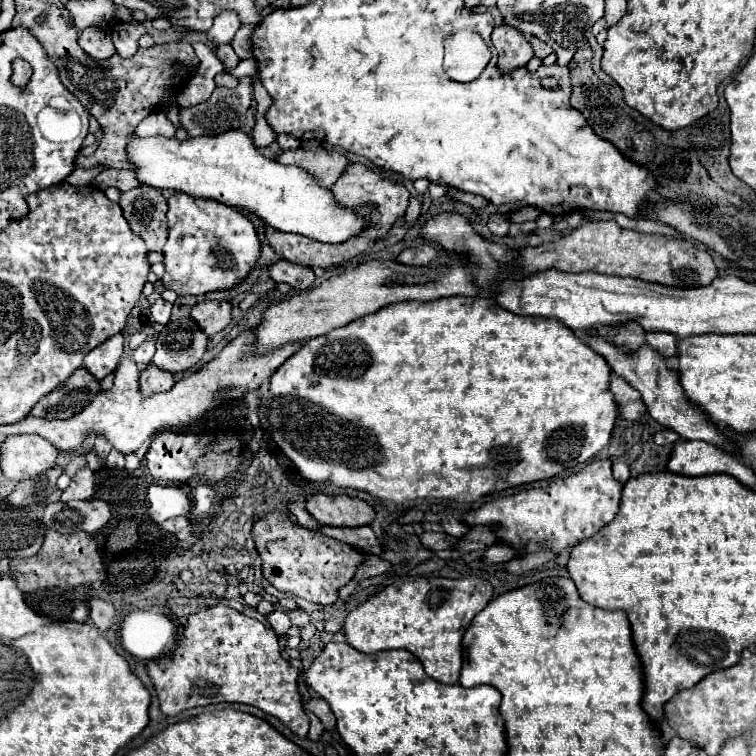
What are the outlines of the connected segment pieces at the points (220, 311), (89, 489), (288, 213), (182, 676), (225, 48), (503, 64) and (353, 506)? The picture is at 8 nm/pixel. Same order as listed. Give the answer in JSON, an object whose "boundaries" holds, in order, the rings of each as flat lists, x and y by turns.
{"boundaries":[[[202,301,192,309,190,317,208,337,212,337,230,323,230,311,232,305,228,301]],[[84,467,72,477,68,489,62,493,62,501,68,503,72,499,90,499,92,495,94,495,94,473,88,467]],[[228,131,214,137,190,137,184,141,162,135,138,137,132,133,126,153,140,185,178,191,244,209,278,231,298,233,320,243,336,245,358,237,370,225,362,215,338,205,332,191,322,187,306,169,282,165,264,157,254,147,252,137,244,131]],[[218,603,188,615,176,649,164,659,148,661,146,669,164,715,178,715,192,707,222,701,246,703,280,719,298,737,308,733,308,715,298,693,300,671,282,657,272,629,228,605]],[[214,45,214,55,220,59,220,63,226,67,226,71,234,69,240,63,238,55,234,53,234,49,230,45]],[[510,25,494,27,492,43,498,51,500,73,508,73,518,67,524,67,534,57,530,41,518,29,512,29]],[[314,493,306,499,306,509,320,525,360,527,374,519,374,509,366,501,348,495]]]}

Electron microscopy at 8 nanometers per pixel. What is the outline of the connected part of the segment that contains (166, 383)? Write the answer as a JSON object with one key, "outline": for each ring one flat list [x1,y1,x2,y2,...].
{"outline":[[148,365,142,373,140,373,140,393,142,395,154,395,154,393,164,393,170,391,174,387,174,375,172,373,160,373,160,369,152,369,152,365]]}

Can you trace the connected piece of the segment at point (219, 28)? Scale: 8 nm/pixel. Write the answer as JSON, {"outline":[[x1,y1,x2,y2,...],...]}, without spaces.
{"outline":[[224,11,214,17,214,25,208,29,208,39,214,43,230,43,240,25,242,23,234,11]]}

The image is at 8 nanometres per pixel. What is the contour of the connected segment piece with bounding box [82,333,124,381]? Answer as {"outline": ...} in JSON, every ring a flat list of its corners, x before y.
{"outline":[[114,335,108,341,104,341,104,345,98,345,96,349,92,349,84,361,82,367,96,379,102,381,106,375,110,375,116,369,116,363,122,355,122,335]]}

